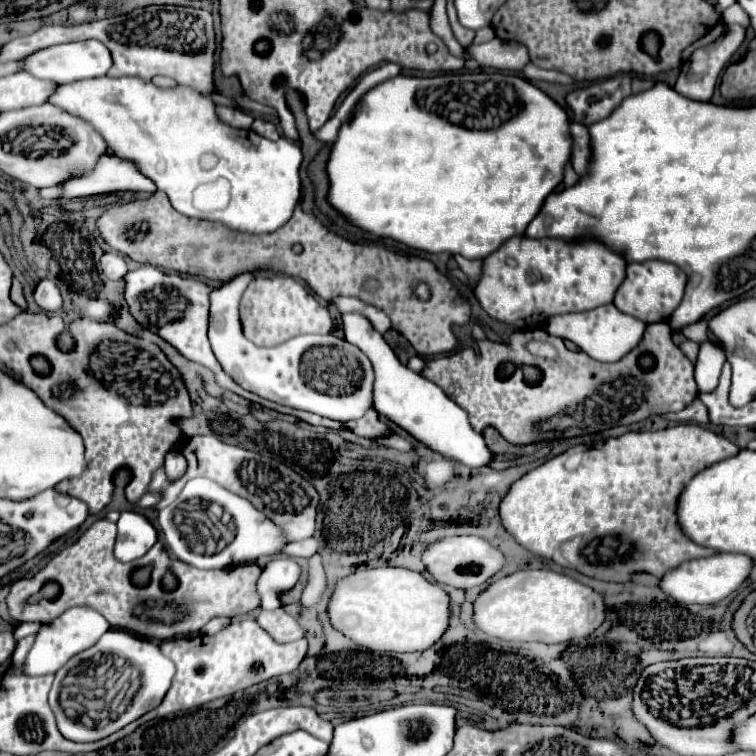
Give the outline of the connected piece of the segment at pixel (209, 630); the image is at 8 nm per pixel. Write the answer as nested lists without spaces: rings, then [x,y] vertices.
[[[217,617],[217,619],[211,619],[211,621],[201,629],[201,633],[205,633],[205,635],[215,635],[215,633],[219,633],[221,629],[225,629],[227,625],[229,625],[229,619]]]

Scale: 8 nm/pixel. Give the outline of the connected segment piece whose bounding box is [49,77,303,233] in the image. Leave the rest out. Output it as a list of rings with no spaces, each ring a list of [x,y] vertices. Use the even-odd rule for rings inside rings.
[[[97,77],[97,79],[83,79],[83,81],[59,85],[53,97],[49,97],[49,103],[59,105],[67,113],[83,117],[85,121],[95,125],[95,129],[99,129],[103,139],[109,143],[109,151],[121,159],[129,159],[139,169],[139,173],[149,177],[159,191],[167,193],[171,205],[187,217],[221,221],[231,229],[247,231],[247,233],[271,233],[283,227],[293,215],[301,189],[299,167],[303,155],[299,145],[285,137],[271,141],[257,135],[253,129],[235,129],[223,123],[215,113],[213,99],[193,87],[175,85],[163,89],[157,87],[153,81],[145,81],[141,77],[119,77],[119,79]],[[207,157],[215,157],[215,163],[211,167],[207,165]],[[217,177],[225,177],[231,183],[229,205],[215,213],[203,213],[195,209],[191,205],[193,189]]]

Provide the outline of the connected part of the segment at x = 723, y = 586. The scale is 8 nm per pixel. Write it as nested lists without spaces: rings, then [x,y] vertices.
[[[717,553],[705,559],[695,559],[679,565],[679,569],[673,569],[671,573],[665,573],[661,579],[661,589],[673,597],[679,605],[713,605],[735,593],[749,577],[753,569],[753,559],[747,555],[735,555],[735,553]]]

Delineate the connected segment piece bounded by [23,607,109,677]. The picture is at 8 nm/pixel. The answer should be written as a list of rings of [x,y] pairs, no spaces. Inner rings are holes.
[[[71,607],[55,621],[41,625],[35,645],[31,647],[27,661],[23,663],[23,673],[29,677],[57,673],[73,655],[95,645],[105,631],[109,631],[109,623],[105,621],[105,617],[101,613],[97,613],[95,609],[89,609],[89,607]]]

